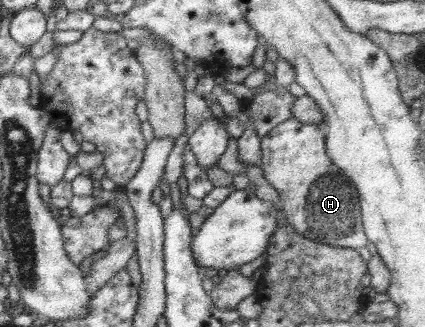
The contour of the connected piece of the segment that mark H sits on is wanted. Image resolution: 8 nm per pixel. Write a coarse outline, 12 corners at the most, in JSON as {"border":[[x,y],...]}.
{"border":[[291,117],[260,167],[296,233],[358,250],[359,193],[325,132]]}

